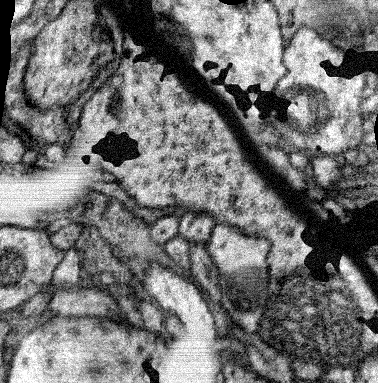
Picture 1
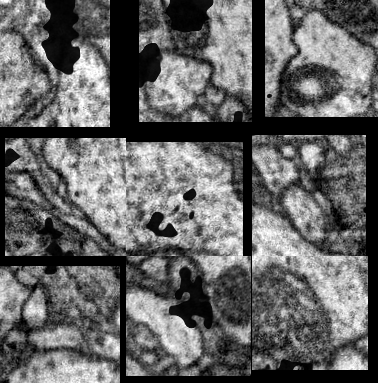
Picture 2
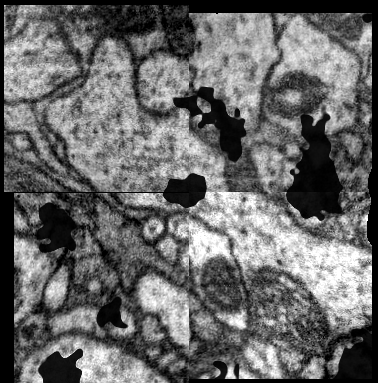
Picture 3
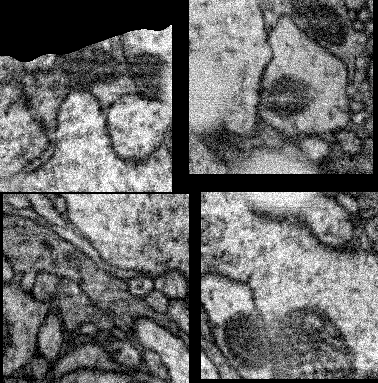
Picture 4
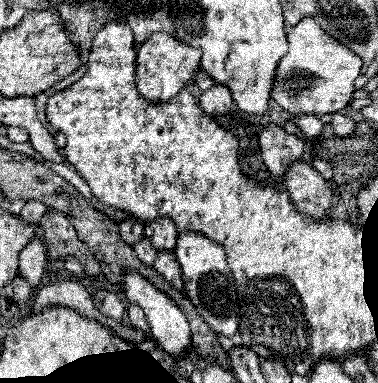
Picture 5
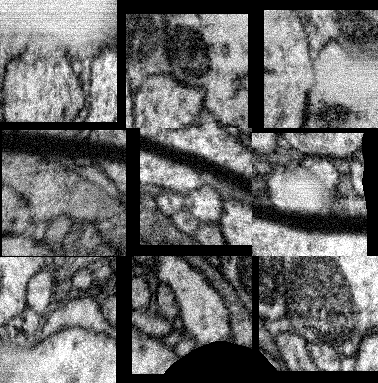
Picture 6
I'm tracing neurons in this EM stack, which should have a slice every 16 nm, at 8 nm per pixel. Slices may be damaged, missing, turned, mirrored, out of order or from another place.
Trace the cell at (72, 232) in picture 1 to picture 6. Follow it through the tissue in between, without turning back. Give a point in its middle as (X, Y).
(59, 228)

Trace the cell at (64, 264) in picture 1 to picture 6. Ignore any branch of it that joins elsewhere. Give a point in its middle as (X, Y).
(40, 291)

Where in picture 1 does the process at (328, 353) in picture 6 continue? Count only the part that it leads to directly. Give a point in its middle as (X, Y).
(308, 370)

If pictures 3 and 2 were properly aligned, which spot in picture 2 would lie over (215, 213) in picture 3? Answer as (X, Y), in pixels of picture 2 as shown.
(226, 239)

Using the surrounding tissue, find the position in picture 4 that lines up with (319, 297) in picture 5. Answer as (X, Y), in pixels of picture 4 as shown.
(353, 322)

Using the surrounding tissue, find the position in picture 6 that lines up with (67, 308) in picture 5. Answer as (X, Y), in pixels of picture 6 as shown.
(75, 327)

